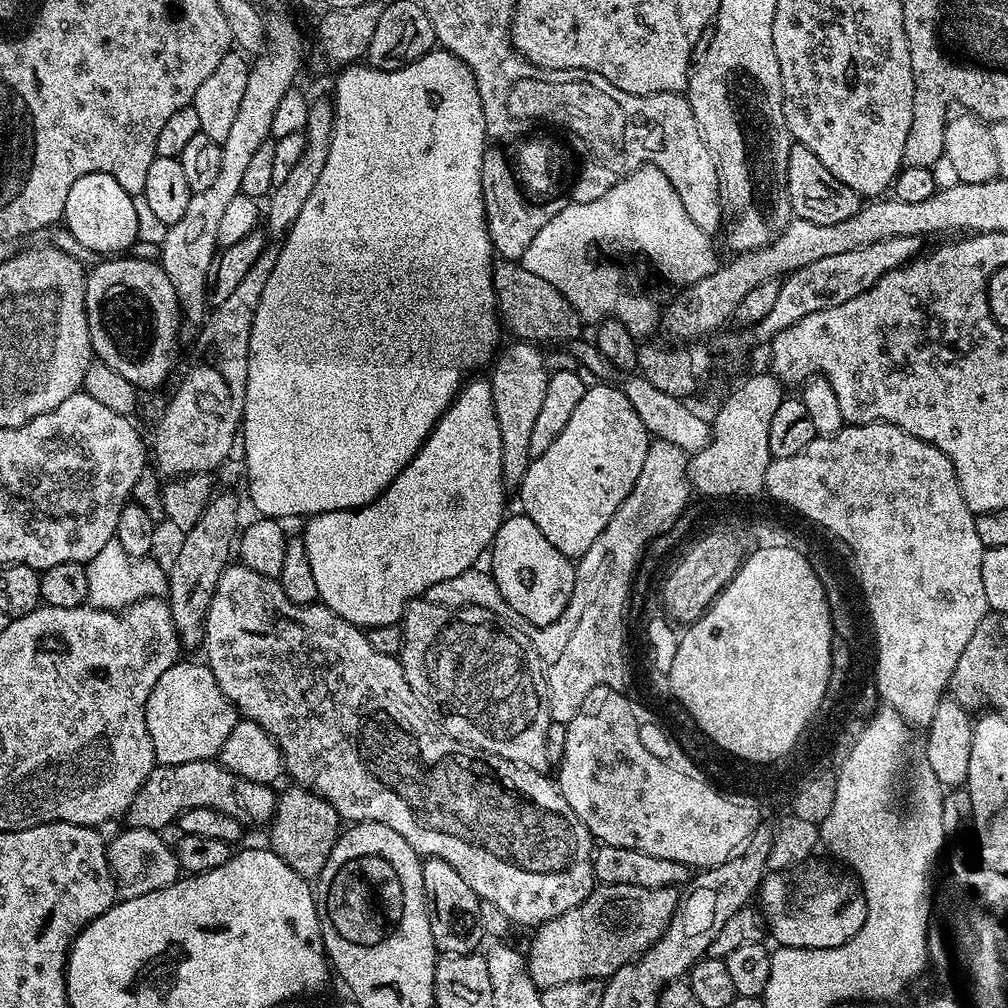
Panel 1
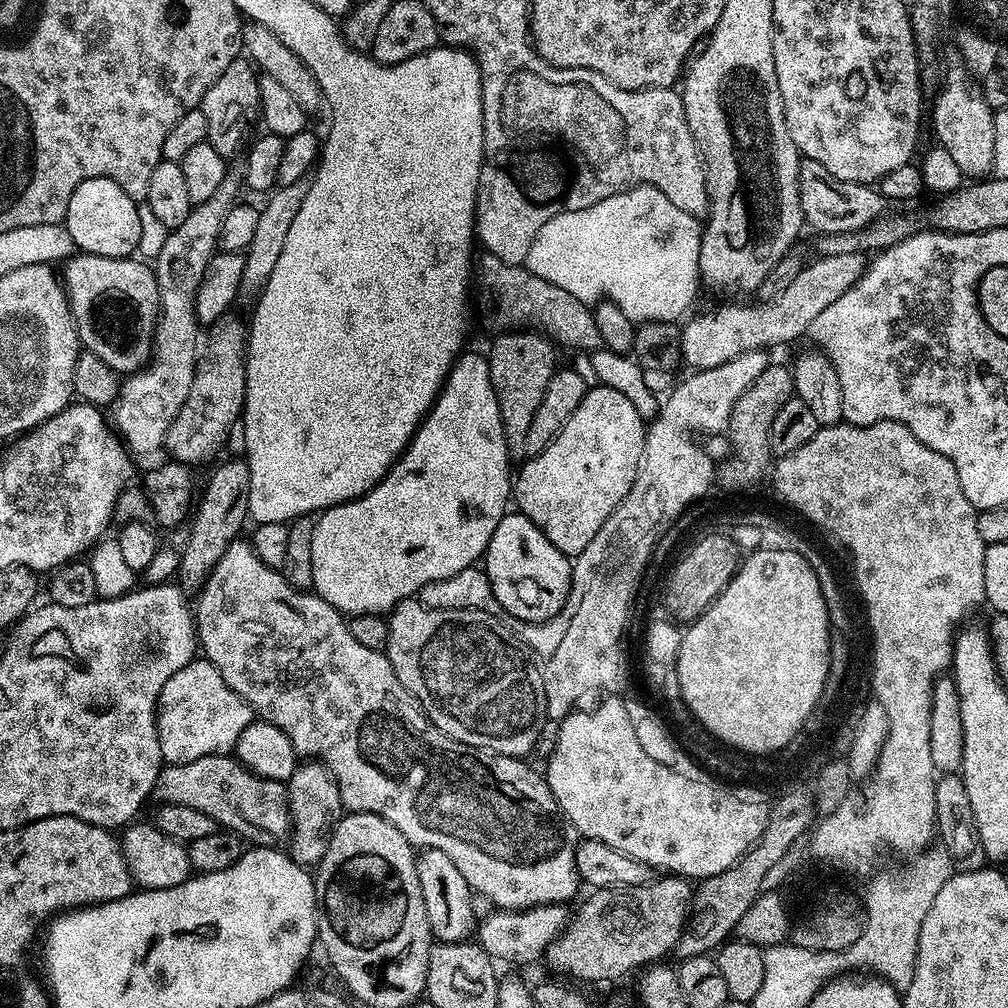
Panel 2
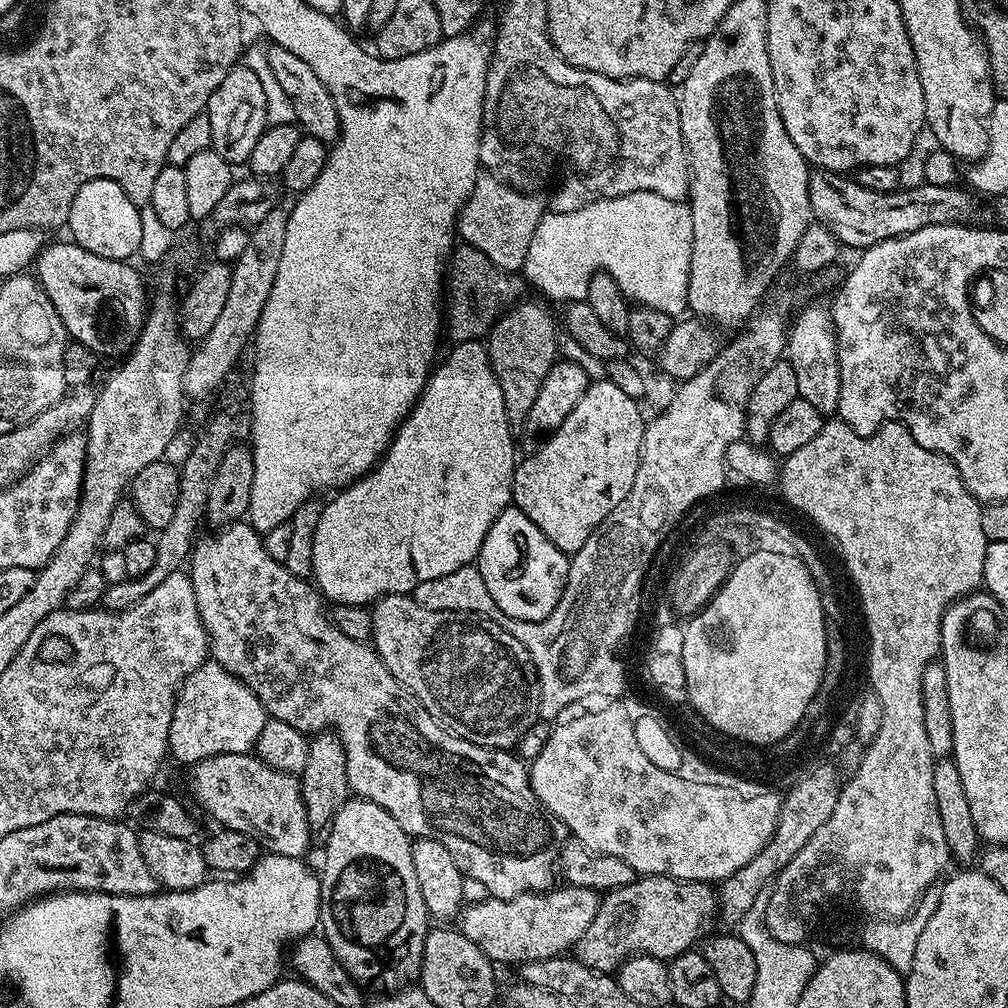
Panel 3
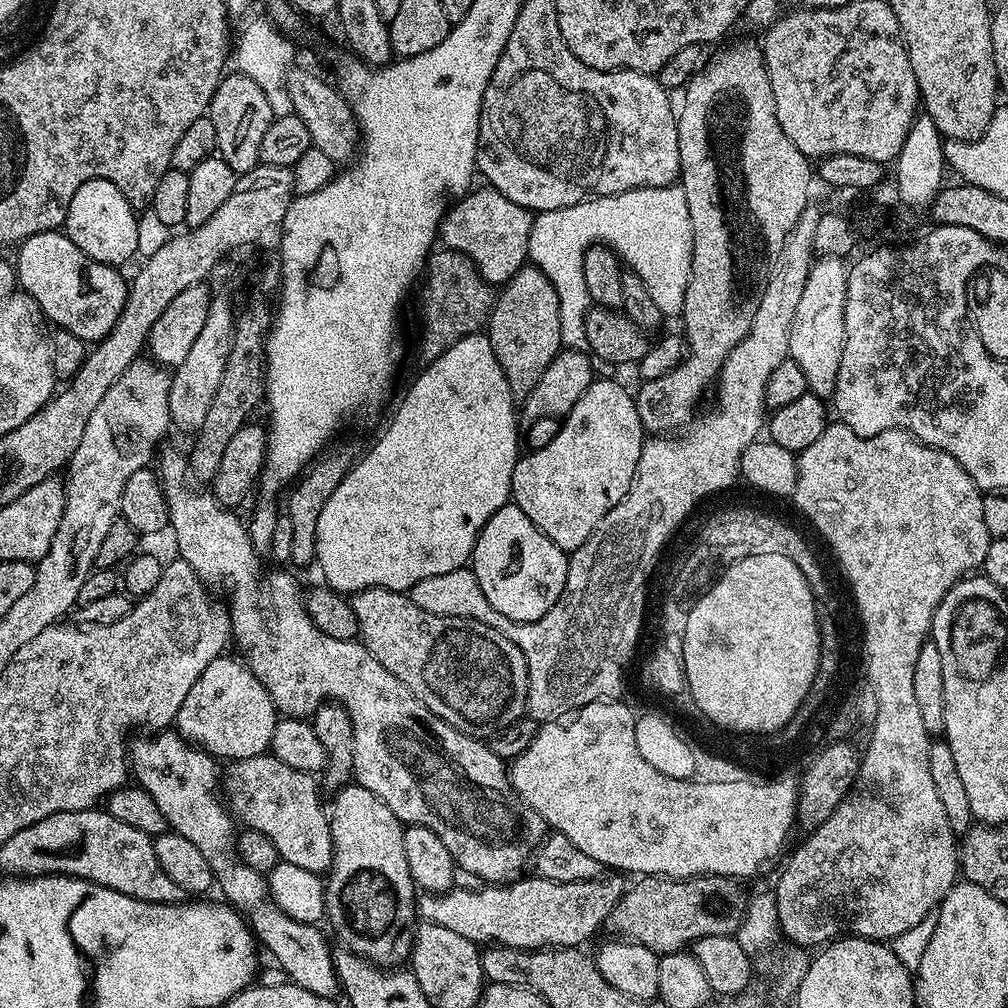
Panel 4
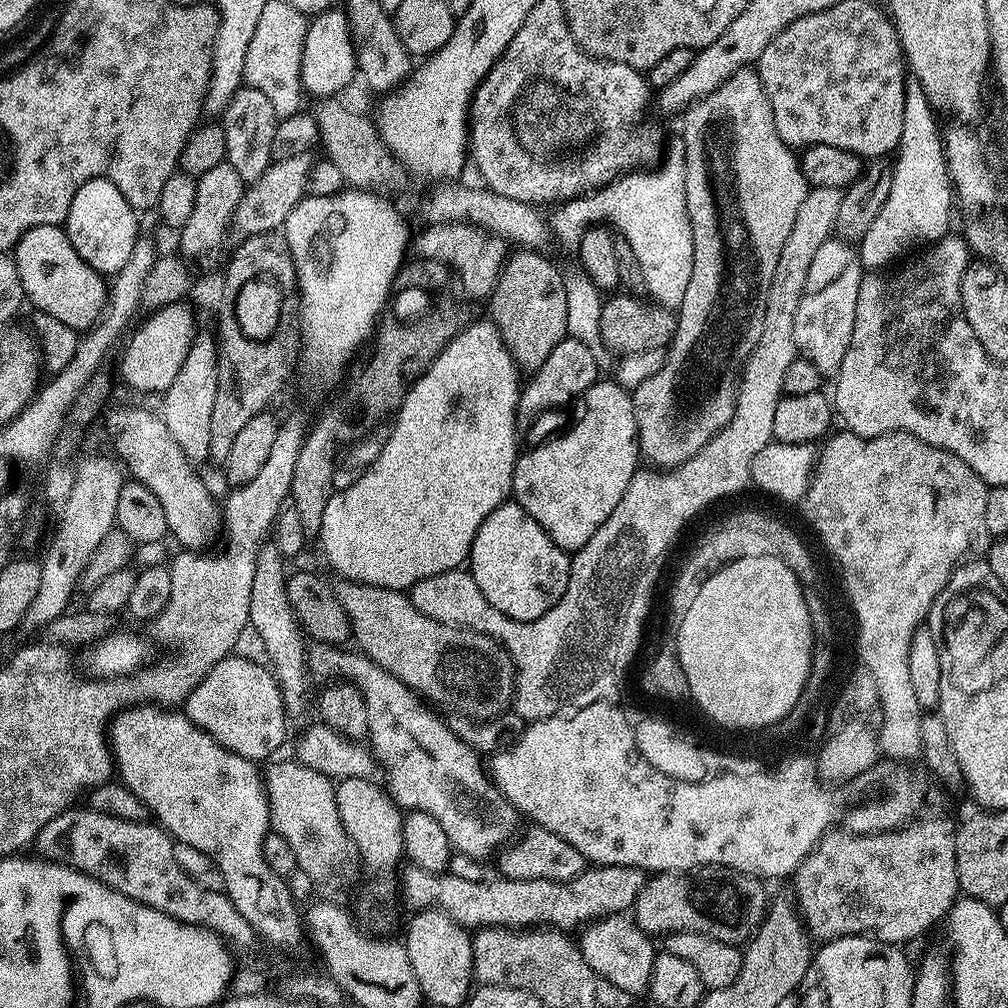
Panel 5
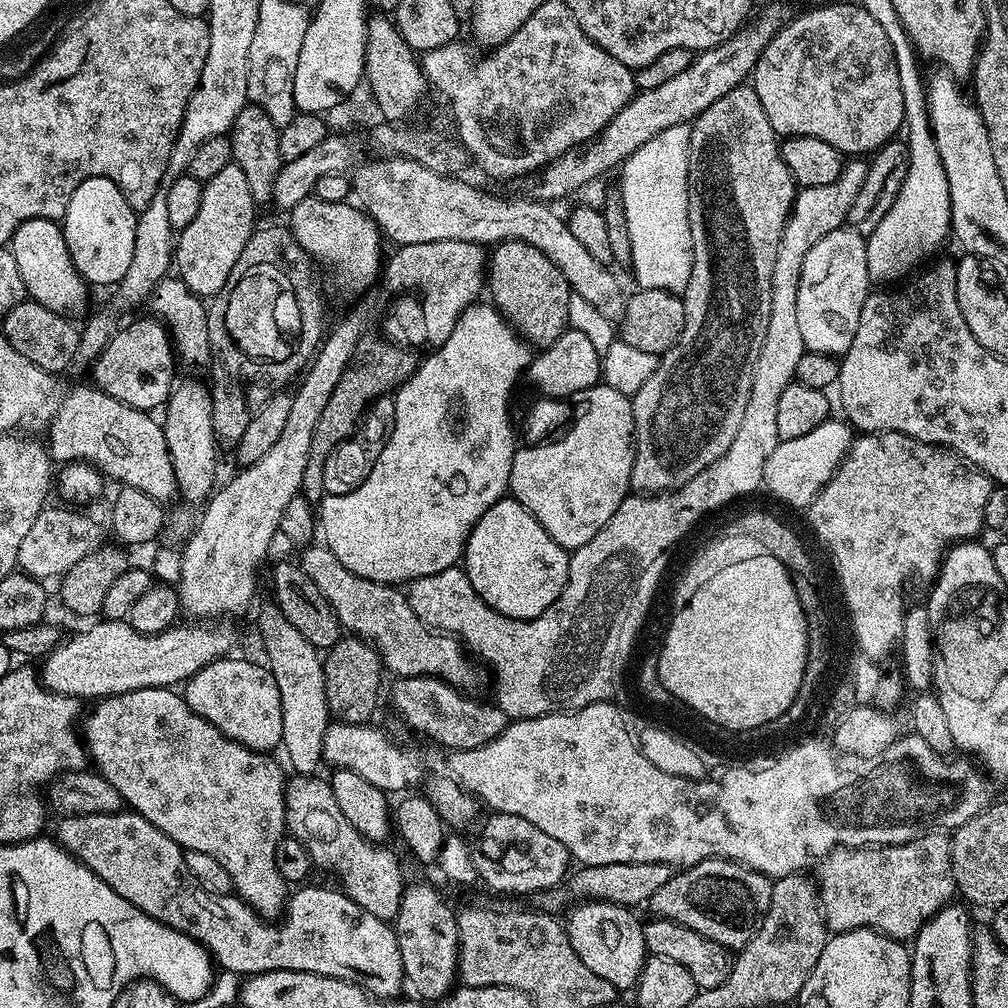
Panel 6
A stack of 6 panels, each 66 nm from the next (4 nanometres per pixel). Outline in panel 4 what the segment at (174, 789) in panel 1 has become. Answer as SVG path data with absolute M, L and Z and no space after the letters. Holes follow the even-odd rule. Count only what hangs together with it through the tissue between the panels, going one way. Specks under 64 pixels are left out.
M265 754L229 763L222 784L225 789L228 787L226 800L234 809L239 823L245 829L266 834L266 838L274 842L276 853L283 863L302 866L302 870L310 870L317 874L327 873L332 866L332 826L326 800L320 797L321 785L313 773L294 770L294 766L286 766L286 762L282 762L276 756Z

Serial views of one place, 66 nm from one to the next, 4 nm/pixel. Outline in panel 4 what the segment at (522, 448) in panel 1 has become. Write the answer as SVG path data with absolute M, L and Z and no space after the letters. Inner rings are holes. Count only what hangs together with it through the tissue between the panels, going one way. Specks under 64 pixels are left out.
M534 266L519 268L510 279L503 281L501 288L504 289L501 292L499 289L495 297L486 334L490 338L490 346L494 346L498 366L506 374L513 397L523 400L534 390L546 366L550 366L550 362L562 351L565 343L564 316L560 313L562 301L550 278Z

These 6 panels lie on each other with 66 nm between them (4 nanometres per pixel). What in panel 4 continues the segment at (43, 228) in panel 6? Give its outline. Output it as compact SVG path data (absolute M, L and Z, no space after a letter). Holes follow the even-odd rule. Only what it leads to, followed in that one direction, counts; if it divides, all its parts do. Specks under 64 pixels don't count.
M60 230L39 232L25 238L19 245L20 253L14 256L18 284L23 291L33 296L41 312L60 330L64 327L64 288L68 288L68 296L76 296L76 288L80 288L80 304L76 304L80 312L68 312L68 326L63 331L74 334L85 342L99 342L112 332L119 320L124 310L120 304L126 306L130 284L127 279L123 284L116 284L116 280L126 278L125 273L116 266L108 272L108 276L100 276L100 272L96 272L96 280L92 280L92 268L100 268L103 263L90 257L84 260L87 255L80 256L82 250L76 252L76 268L80 268L80 284L72 284L72 264L68 264L68 248L72 248L72 245L74 242L71 238ZM64 264L68 264L68 268L64 268ZM84 268L88 268L88 280L84 280ZM64 272L68 272L68 280L64 280ZM92 292L104 292L104 300L108 300L108 316L104 316L104 312L84 312L84 308L88 308L88 296L92 296ZM96 316L100 316L100 320L96 320Z

